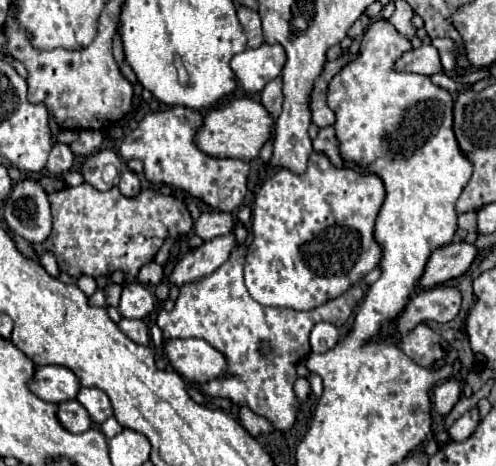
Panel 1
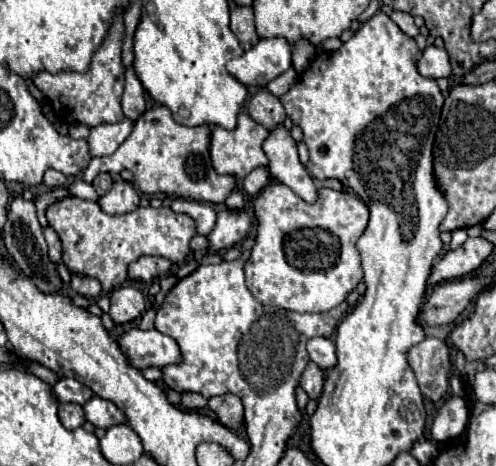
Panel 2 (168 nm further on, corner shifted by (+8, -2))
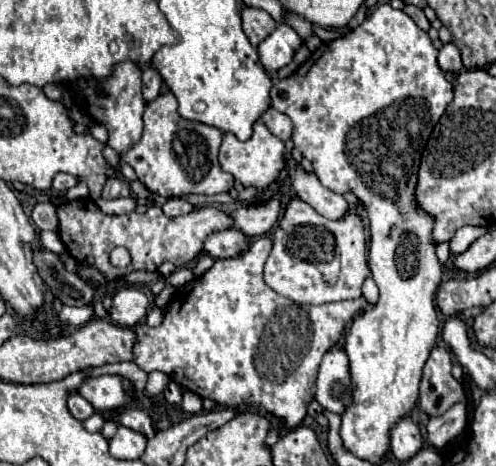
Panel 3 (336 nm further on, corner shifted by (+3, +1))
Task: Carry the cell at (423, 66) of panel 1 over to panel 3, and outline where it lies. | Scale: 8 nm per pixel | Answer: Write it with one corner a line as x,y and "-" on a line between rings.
447,43
447,45
441,47
441,51
439,51
439,67
443,71
451,71
451,73
459,73
463,69
461,51
453,43

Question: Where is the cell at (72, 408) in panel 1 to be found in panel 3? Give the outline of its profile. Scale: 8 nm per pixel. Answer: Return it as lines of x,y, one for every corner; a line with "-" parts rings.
73,391
69,397
67,397
67,407
71,411
71,415
79,421
85,421
89,415
95,413
93,405
89,405
89,401
85,401
77,391

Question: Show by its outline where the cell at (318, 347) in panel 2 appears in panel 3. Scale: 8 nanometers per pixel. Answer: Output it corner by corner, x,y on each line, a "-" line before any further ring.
333,347
323,357
323,363
319,367
315,399
323,409
343,415
353,401
351,397
353,397
353,383
349,375
347,353
339,347

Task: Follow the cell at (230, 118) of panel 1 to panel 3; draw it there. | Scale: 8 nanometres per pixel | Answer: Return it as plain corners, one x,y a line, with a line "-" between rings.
257,121
249,141
239,141
231,133
223,135
223,143
221,143
221,149
219,149
219,165
221,165
223,171
231,173
235,177
235,181
239,181
243,187
255,187
257,191
263,191
271,183
275,183
279,173
283,171
283,167
285,167
283,153
285,153
283,141
277,141
277,137
273,137
269,133
265,123

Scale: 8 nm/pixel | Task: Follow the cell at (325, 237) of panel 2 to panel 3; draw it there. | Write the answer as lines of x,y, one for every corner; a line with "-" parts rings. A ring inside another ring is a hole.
301,199
287,203
287,209
273,235
273,251
265,263
265,281
273,291
297,303
323,305
361,297
361,285
367,275
371,275
371,271
367,265
365,231
361,219
353,211
347,211
341,221
329,221
317,215
317,211
-
333,257
339,257
341,275
337,285
329,287
321,279
317,261
329,261

